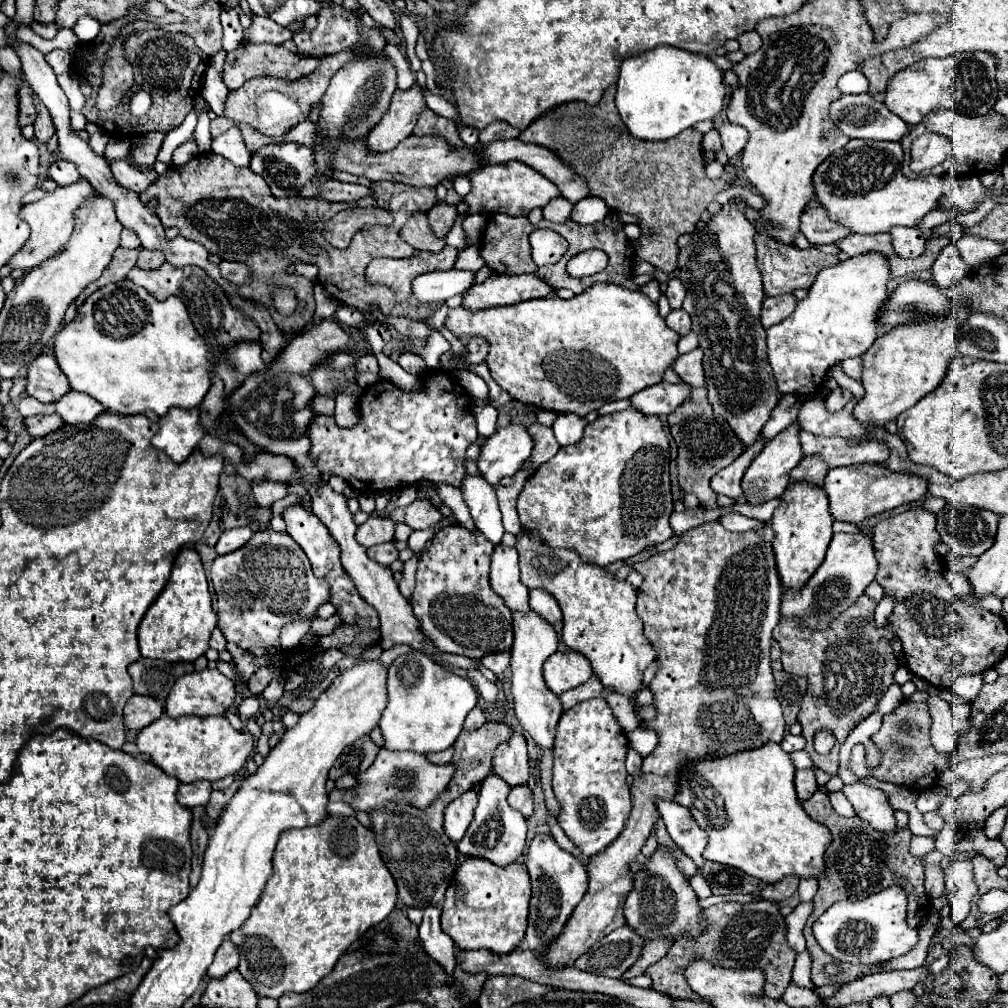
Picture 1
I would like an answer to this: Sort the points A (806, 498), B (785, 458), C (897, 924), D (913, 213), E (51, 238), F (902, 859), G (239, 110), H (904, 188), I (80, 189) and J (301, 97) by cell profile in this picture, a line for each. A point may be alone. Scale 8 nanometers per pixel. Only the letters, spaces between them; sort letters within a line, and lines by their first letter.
A
B
C
D H
E I
F
G J

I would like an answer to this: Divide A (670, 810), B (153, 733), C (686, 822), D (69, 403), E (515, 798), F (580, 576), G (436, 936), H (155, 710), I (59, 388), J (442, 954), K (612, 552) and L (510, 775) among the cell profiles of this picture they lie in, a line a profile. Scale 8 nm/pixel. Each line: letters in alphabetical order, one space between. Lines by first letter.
A C
B
D
E
F
G J
H
I
K
L

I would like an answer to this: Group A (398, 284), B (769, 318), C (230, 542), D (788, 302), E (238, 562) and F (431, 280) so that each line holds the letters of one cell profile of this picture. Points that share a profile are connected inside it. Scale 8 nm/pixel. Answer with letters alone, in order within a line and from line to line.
A
B D
C
E
F

